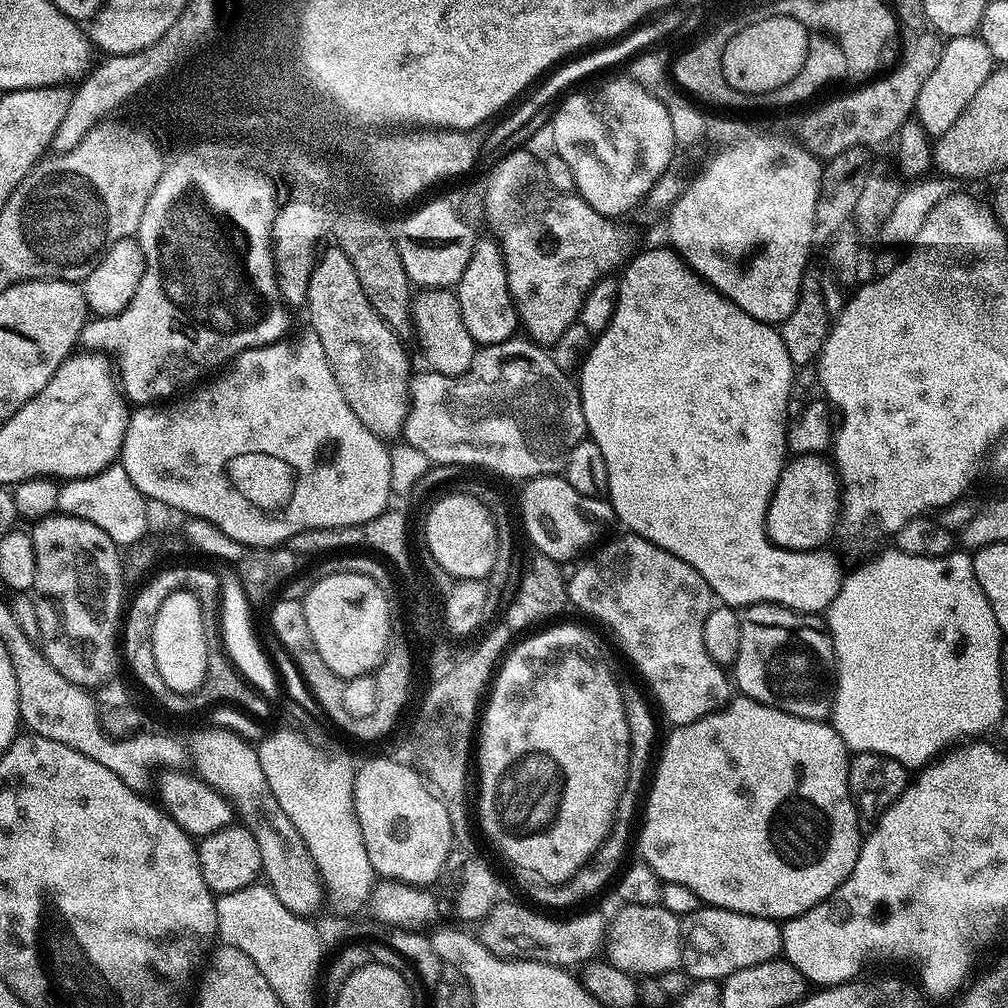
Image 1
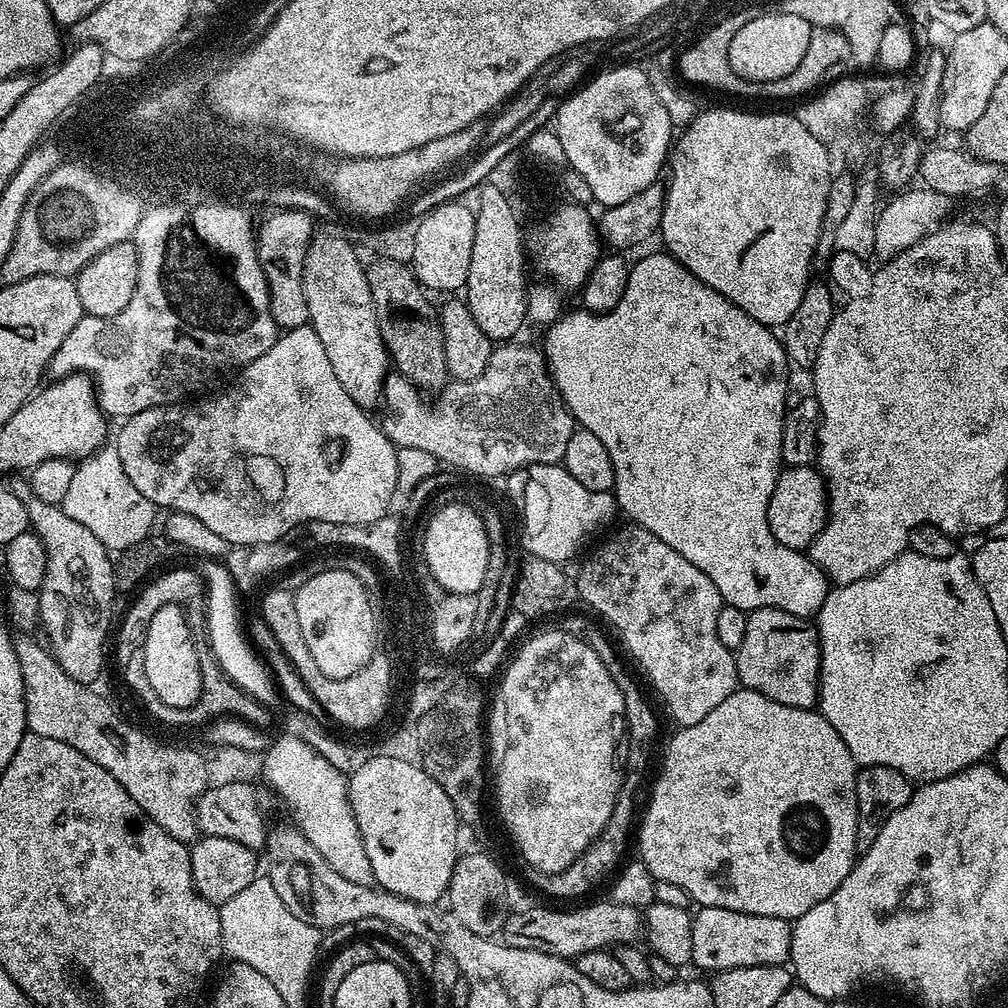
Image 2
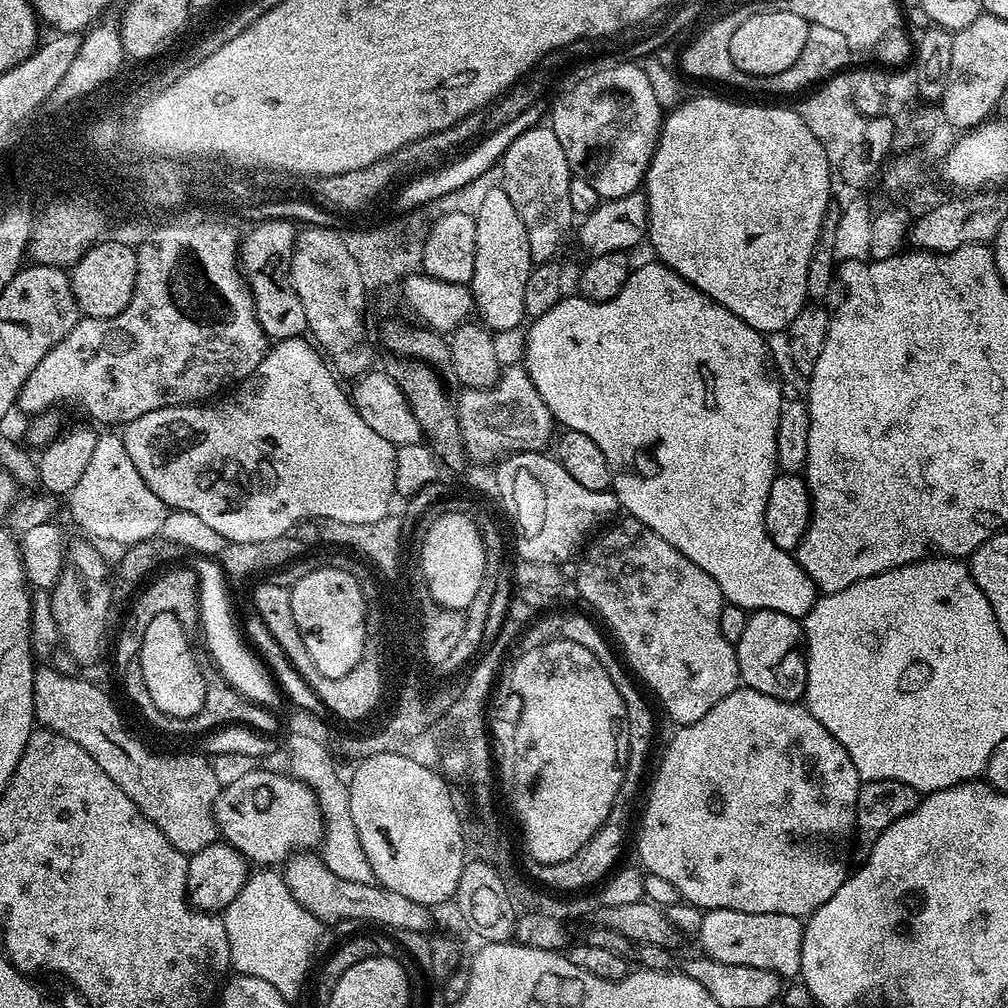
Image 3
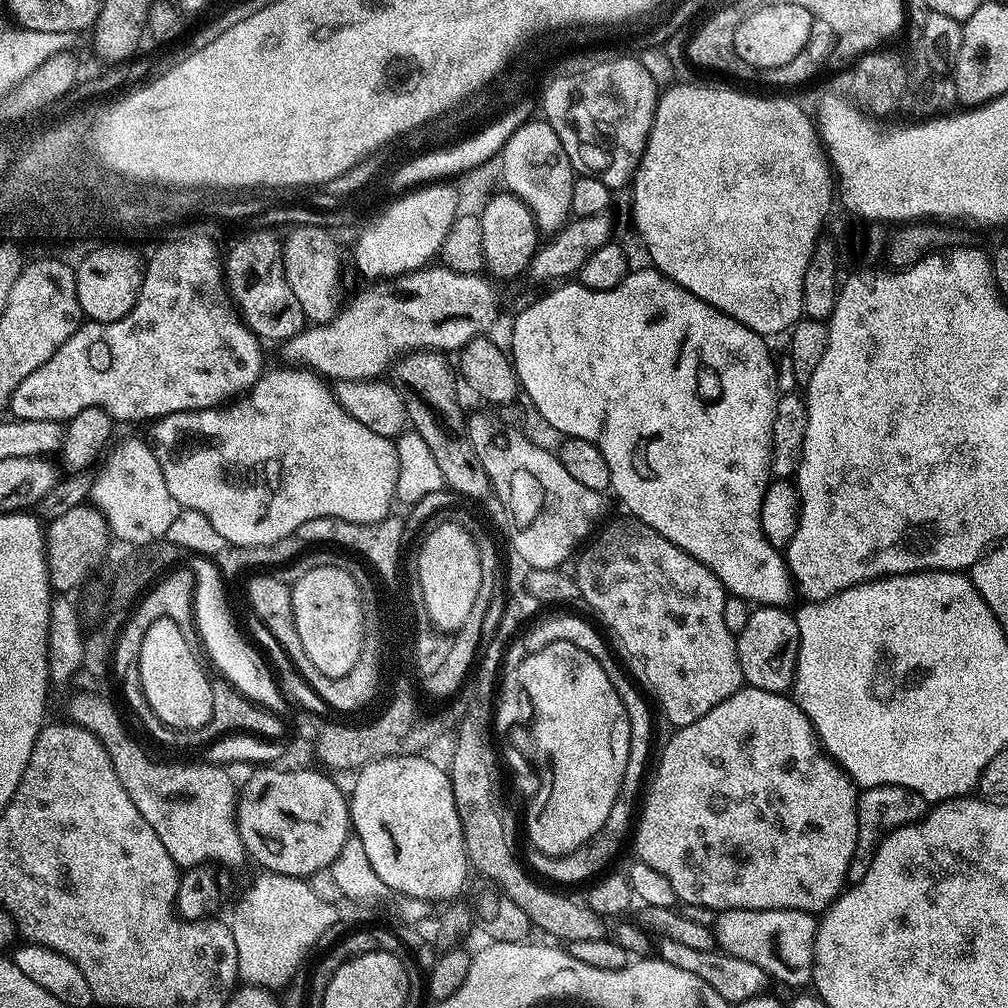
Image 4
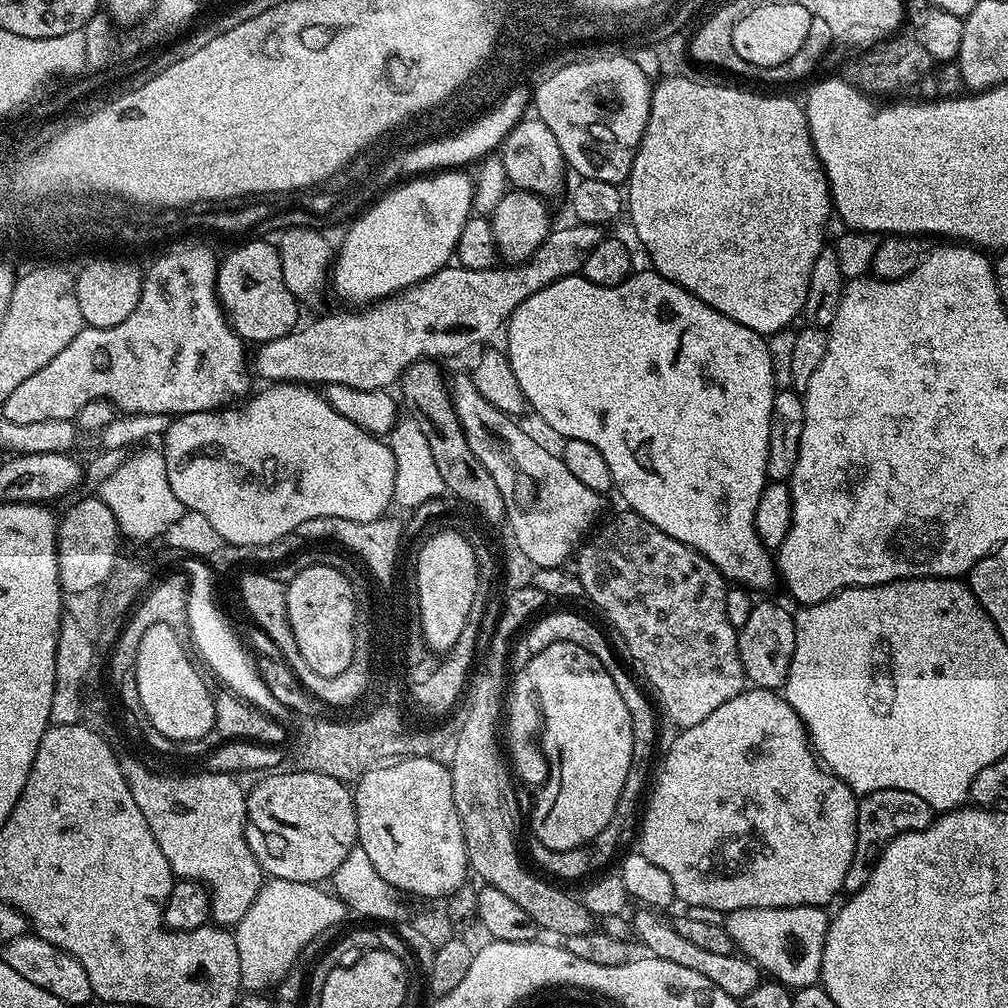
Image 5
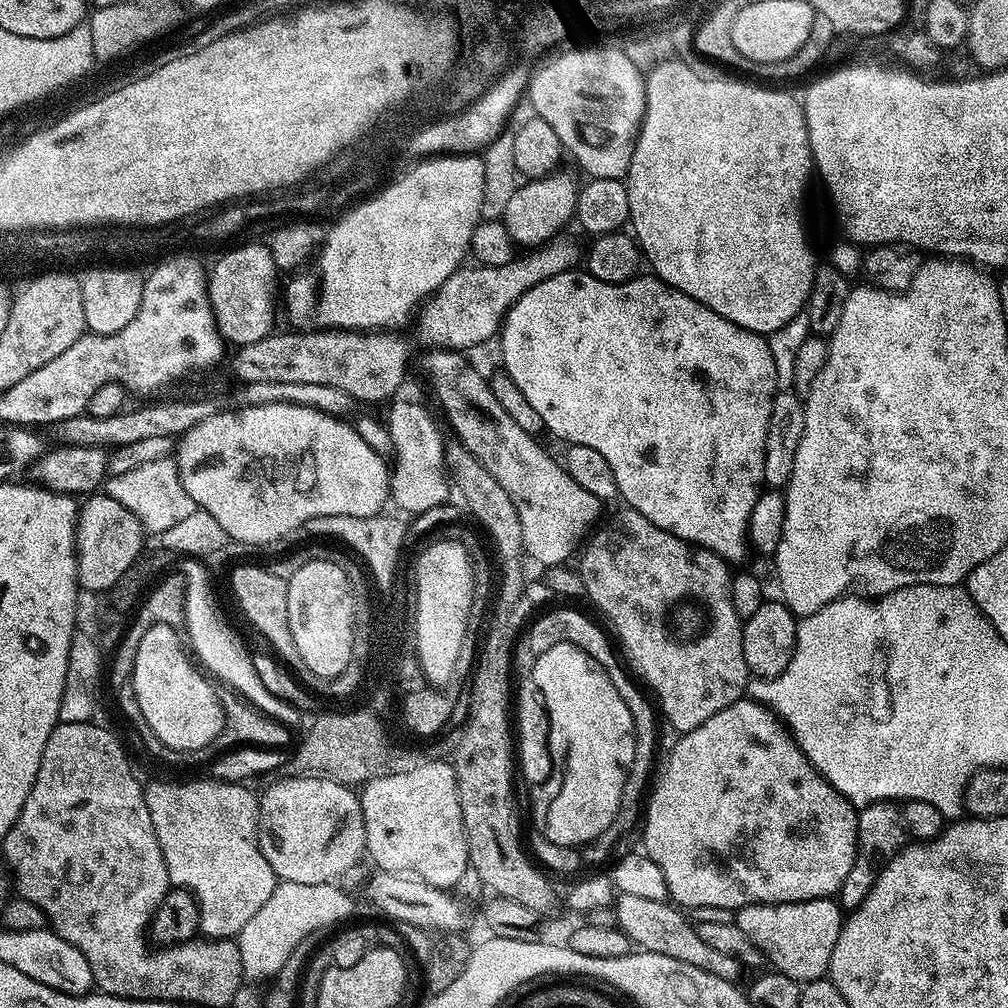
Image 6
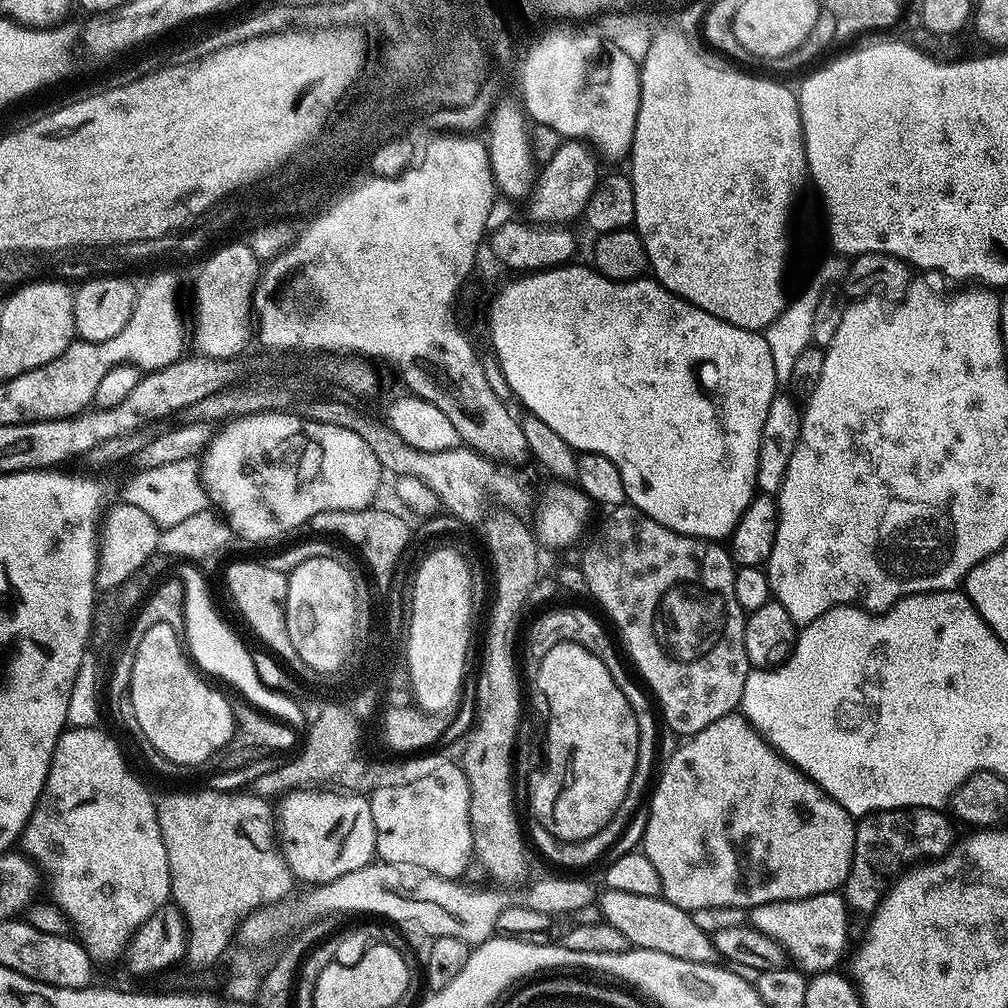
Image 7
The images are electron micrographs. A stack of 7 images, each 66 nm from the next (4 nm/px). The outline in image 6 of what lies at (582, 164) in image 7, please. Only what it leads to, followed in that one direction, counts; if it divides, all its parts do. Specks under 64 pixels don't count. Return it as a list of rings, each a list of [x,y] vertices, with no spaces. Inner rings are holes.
[[[555,170],[543,179],[529,179],[521,183],[513,198],[507,203],[503,216],[504,225],[517,245],[539,246],[561,235],[564,227],[573,223],[576,215],[576,196],[581,185],[568,172]]]

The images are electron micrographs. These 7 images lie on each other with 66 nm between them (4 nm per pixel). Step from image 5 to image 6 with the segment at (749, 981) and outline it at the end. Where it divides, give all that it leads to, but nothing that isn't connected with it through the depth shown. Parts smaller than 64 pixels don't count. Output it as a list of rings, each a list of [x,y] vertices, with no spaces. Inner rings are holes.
[[[634,894],[617,895],[614,901],[617,914],[617,925],[630,937],[637,949],[646,952],[661,952],[670,958],[680,958],[688,964],[698,964],[707,972],[721,971],[722,957],[714,946],[706,946],[702,938],[691,927],[684,928],[688,920],[675,903],[663,900],[653,902],[651,898],[637,898]],[[684,915],[684,916],[683,916]],[[680,928],[684,928],[680,932]]]

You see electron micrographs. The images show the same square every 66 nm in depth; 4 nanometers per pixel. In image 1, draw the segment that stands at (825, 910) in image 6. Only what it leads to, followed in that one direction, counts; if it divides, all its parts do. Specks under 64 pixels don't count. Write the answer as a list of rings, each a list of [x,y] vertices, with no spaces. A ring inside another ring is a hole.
[[[700,907],[683,921],[684,957],[682,968],[693,981],[715,980],[723,982],[734,970],[746,970],[746,966],[758,966],[781,955],[784,943],[780,933],[781,925],[774,920],[758,918],[750,914],[738,914],[725,908]]]

